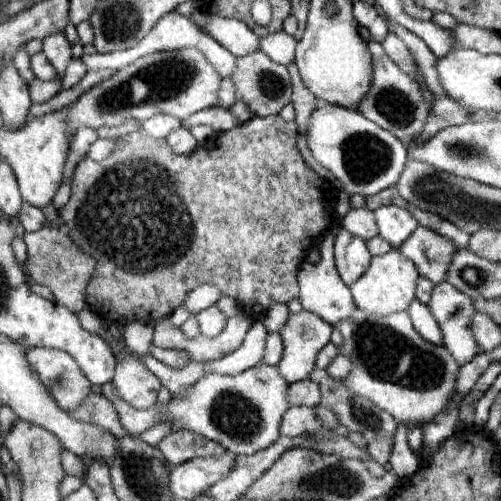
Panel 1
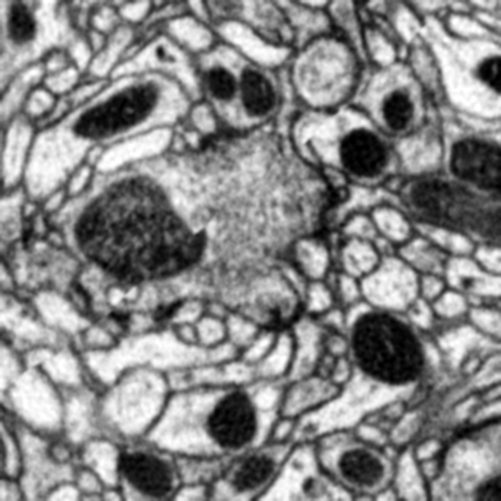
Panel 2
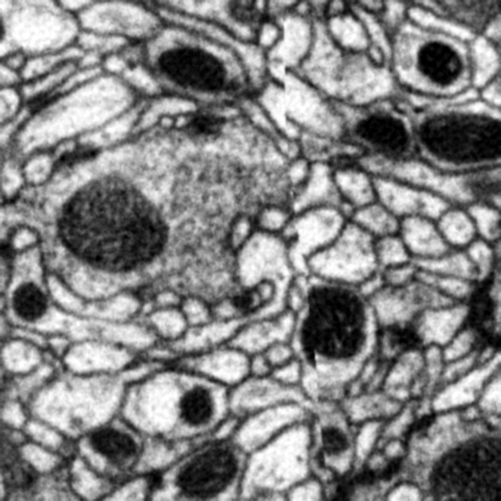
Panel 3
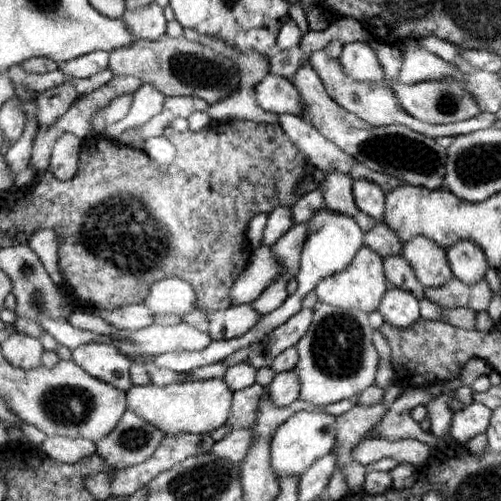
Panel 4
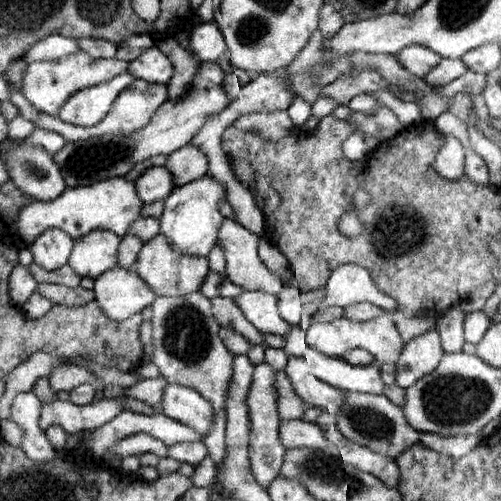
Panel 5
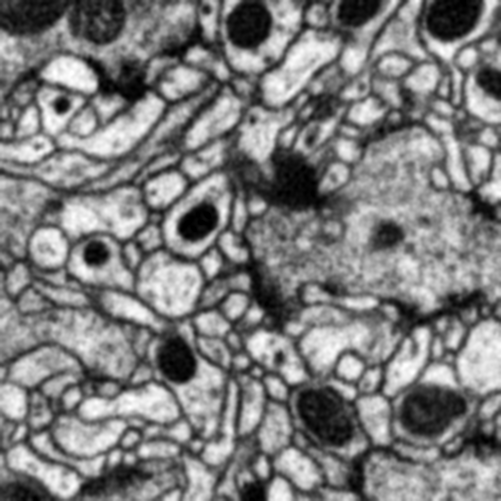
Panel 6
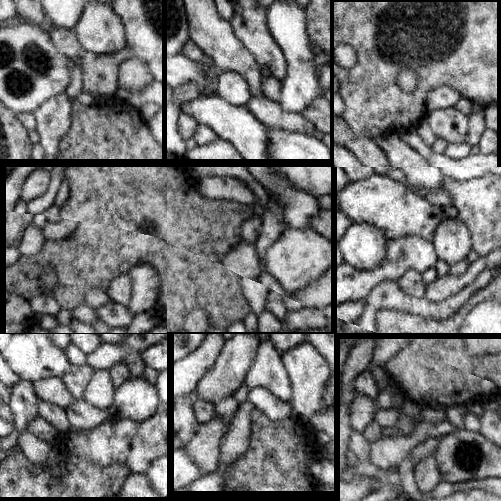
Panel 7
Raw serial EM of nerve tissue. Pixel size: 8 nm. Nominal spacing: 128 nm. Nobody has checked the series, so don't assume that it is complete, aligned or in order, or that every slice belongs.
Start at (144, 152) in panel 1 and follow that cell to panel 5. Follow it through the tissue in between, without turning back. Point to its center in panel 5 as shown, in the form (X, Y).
(427, 243)

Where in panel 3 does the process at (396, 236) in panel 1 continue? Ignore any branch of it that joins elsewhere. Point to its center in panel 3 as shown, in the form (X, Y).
(354, 185)

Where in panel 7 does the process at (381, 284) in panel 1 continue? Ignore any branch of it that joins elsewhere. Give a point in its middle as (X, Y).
(301, 258)

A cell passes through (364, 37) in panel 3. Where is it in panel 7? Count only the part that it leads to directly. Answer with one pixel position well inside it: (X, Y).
(287, 21)

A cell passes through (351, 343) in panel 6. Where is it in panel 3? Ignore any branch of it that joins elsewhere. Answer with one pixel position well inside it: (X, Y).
(170, 323)

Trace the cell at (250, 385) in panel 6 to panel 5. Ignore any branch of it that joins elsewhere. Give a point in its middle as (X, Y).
(265, 455)

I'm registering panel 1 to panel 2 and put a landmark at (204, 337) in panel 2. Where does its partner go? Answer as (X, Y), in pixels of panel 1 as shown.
(194, 328)

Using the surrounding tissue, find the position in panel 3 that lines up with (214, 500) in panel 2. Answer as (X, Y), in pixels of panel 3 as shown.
(184, 486)

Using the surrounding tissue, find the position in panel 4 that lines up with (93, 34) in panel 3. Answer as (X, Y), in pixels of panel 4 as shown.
(121, 39)

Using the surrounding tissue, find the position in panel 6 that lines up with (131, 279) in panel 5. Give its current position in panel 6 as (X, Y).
(115, 291)

